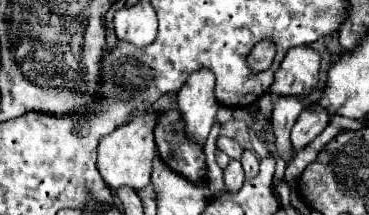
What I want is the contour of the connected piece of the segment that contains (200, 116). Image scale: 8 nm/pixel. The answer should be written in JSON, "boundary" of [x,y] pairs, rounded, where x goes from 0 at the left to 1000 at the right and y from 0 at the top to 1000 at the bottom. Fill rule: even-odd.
{"boundary":[[[545,316],[545,335],[518,344],[518,372],[507,372],[480,437],[480,484],[501,558],[501,614],[534,660],[556,660],[572,586],[583,577],[593,474],[583,465],[577,419],[583,353],[572,353],[572,326]]]}

